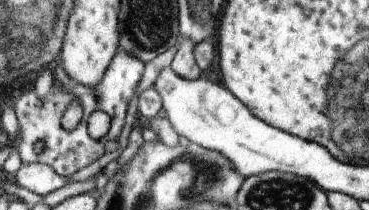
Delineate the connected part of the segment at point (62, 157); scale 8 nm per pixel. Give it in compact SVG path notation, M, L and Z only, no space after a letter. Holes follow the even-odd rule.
M119 50L117 58L113 60L109 72L105 74L105 80L101 82L99 88L87 88L87 86L81 86L79 92L75 94L69 94L65 88L61 88L61 84L55 84L55 90L51 92L51 96L47 100L41 100L39 98L39 92L37 90L31 90L29 94L23 94L19 96L19 120L21 120L21 130L23 130L23 142L19 146L19 156L23 160L23 166L35 166L35 164L43 164L43 166L49 166L49 168L55 168L63 178L69 178L71 174L79 172L81 168L89 166L91 162L95 162L97 158L101 158L105 154L105 144L109 140L115 140L121 136L123 128L125 128L125 118L127 118L127 112L129 112L129 104L137 92L137 86L143 78L143 72L145 72L145 60L133 56L131 52L123 52ZM79 98L81 106L85 108L85 118L81 120L81 124L75 128L75 130L67 130L63 126L63 118L67 114L67 110L71 108L71 104ZM97 110L103 110L107 112L111 118L113 118L113 128L111 132L97 140L89 134L89 116L93 116L93 112ZM37 142L43 142L45 148L43 152L37 152L35 146Z

